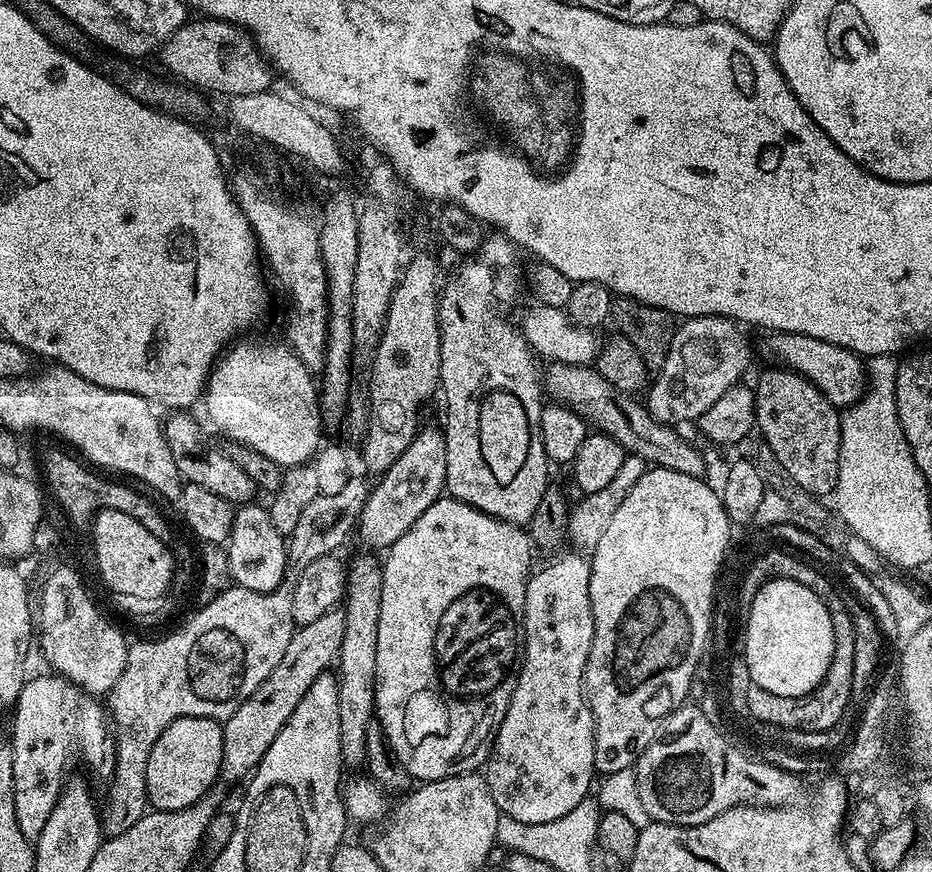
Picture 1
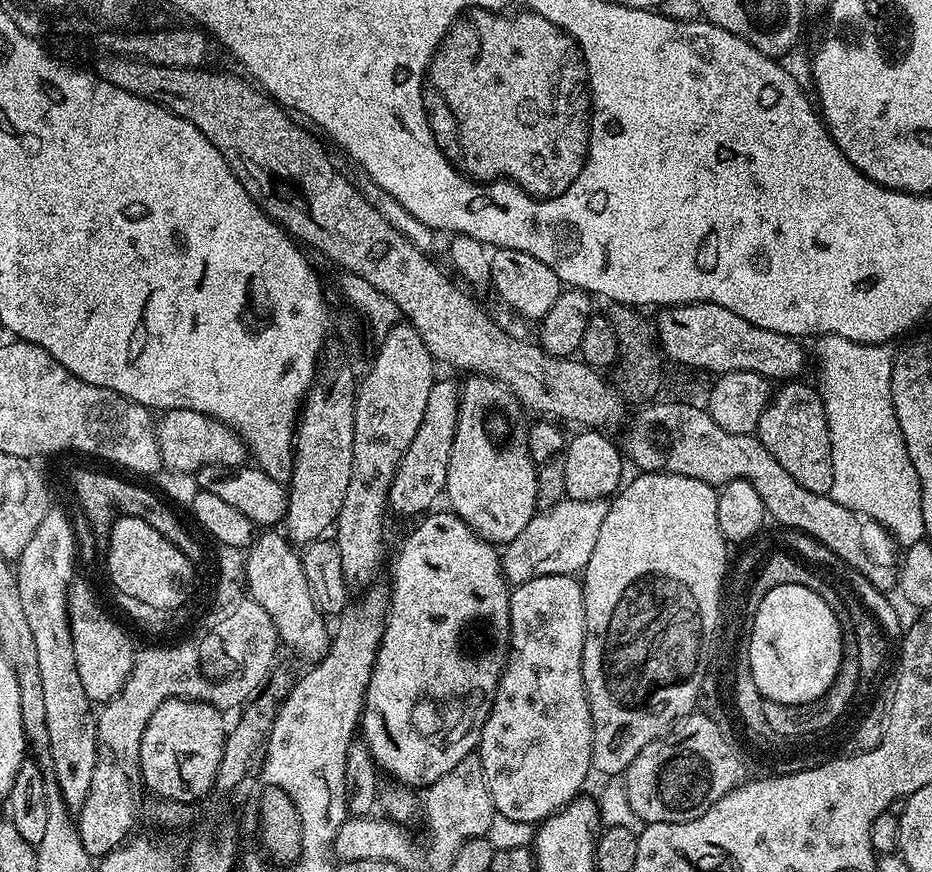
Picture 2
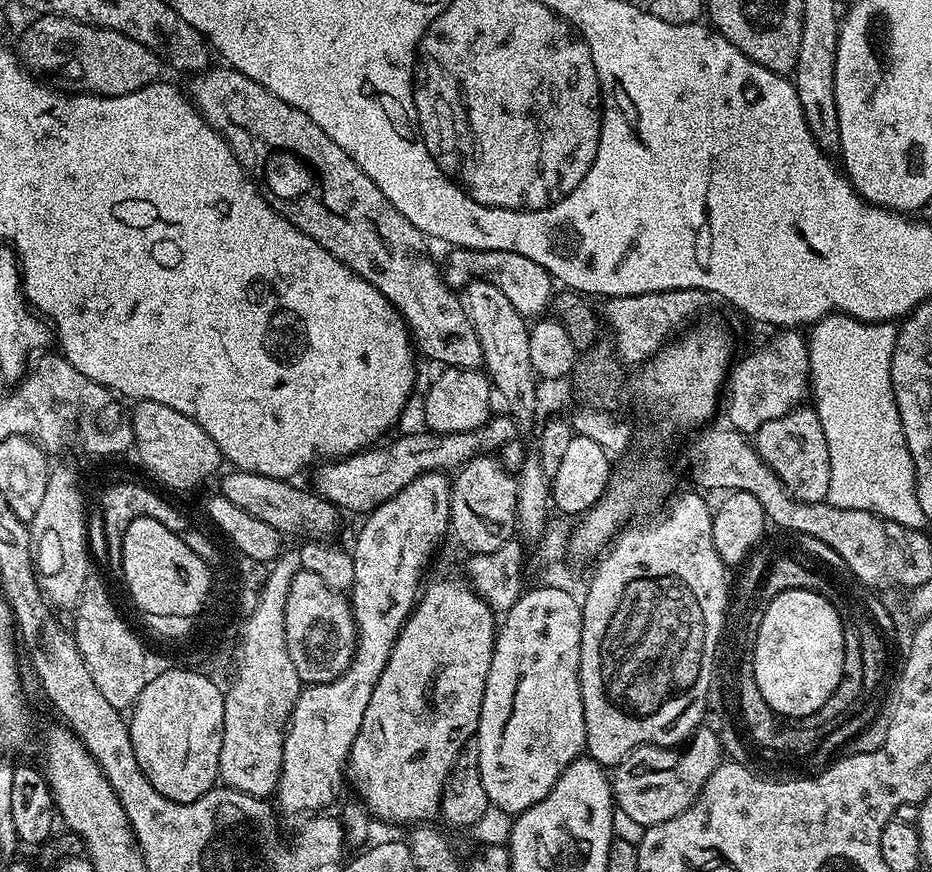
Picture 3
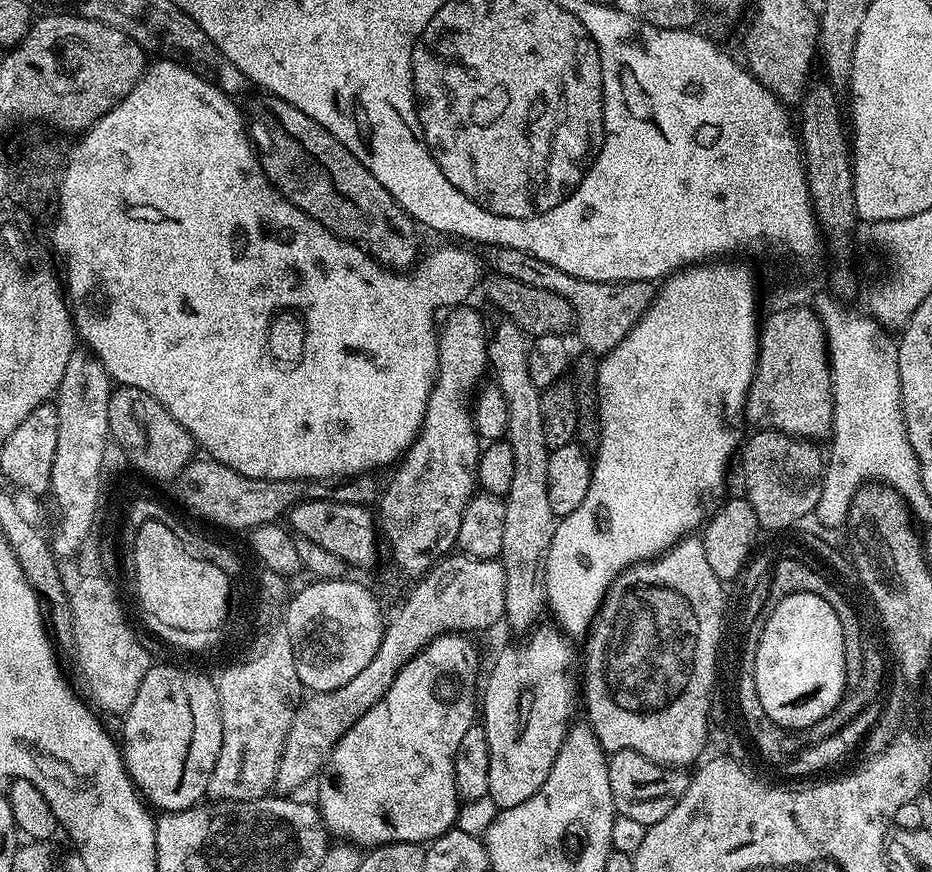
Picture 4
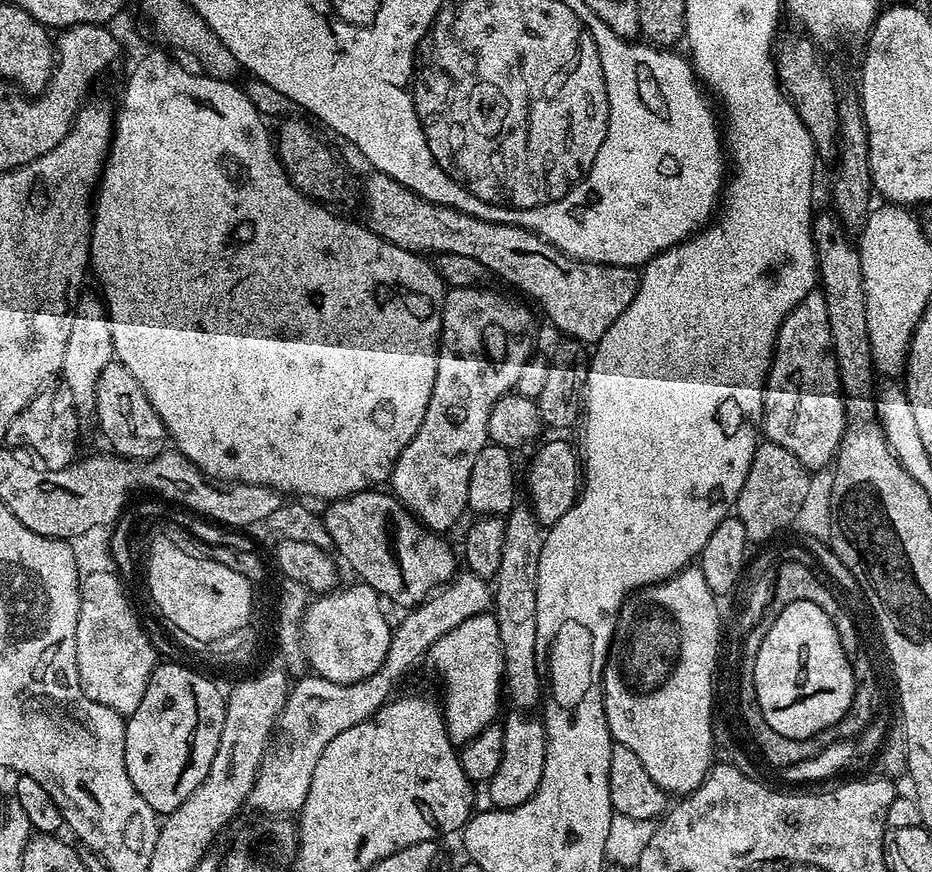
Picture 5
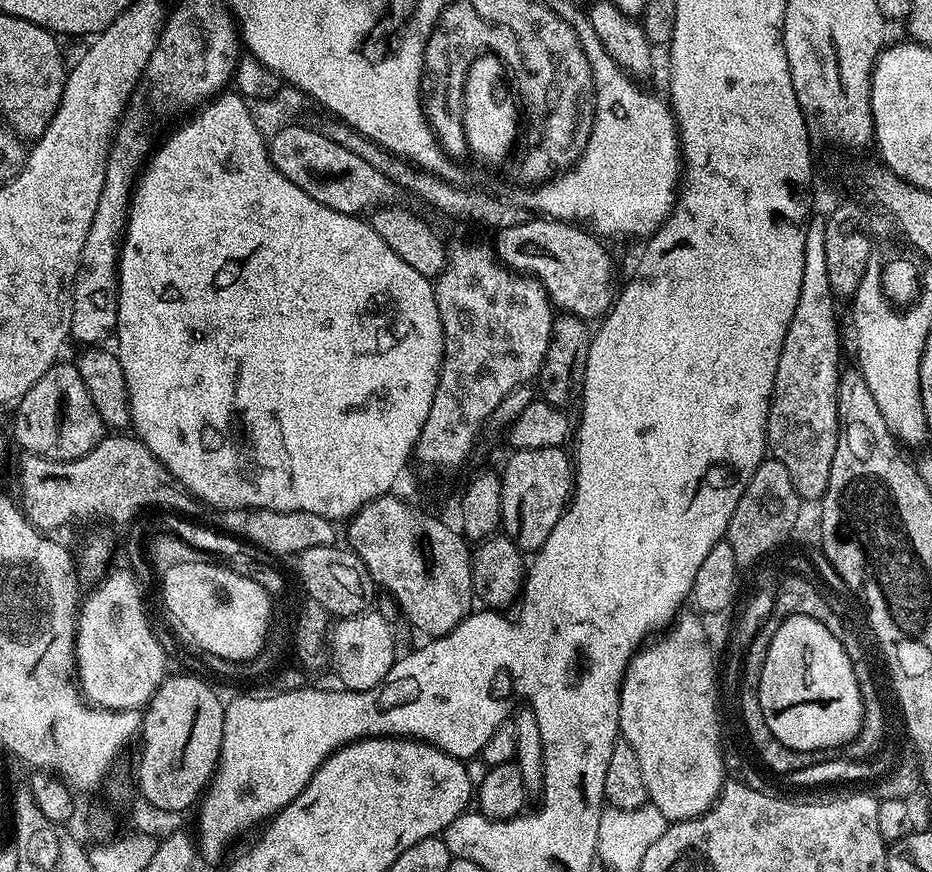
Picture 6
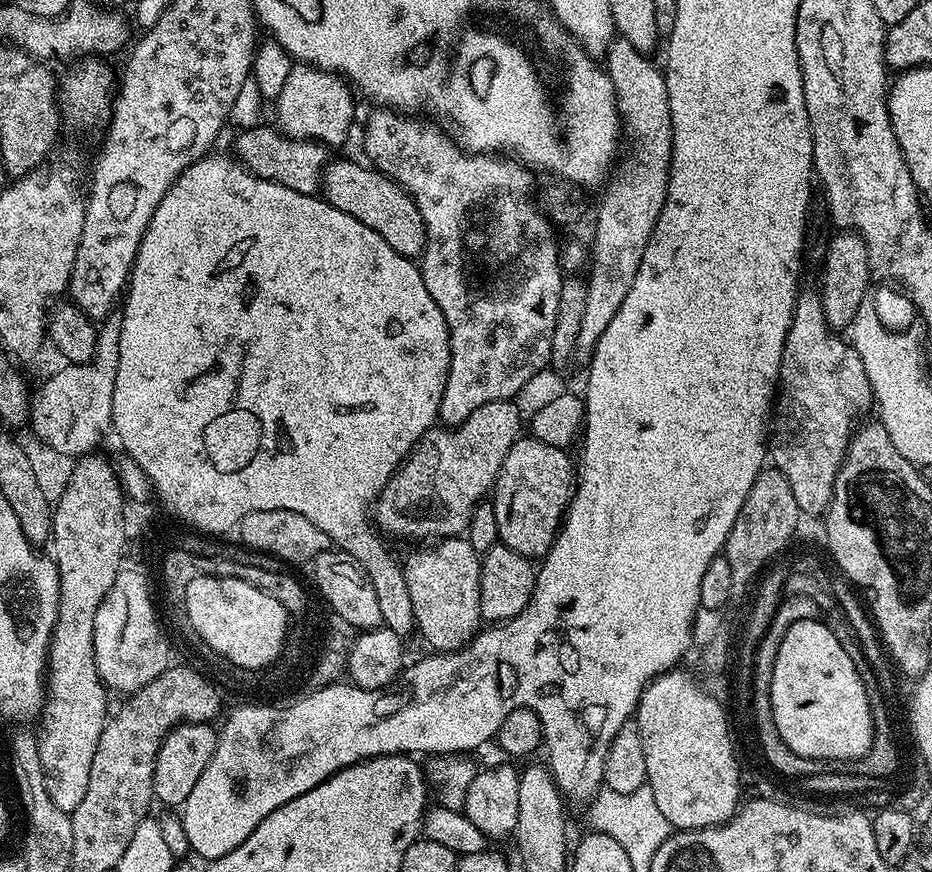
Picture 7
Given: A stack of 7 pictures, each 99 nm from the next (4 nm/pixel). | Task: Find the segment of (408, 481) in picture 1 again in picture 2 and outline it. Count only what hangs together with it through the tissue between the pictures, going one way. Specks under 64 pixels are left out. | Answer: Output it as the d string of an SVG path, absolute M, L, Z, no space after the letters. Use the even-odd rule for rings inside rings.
M444 378L433 384L430 399L426 402L426 414L422 414L422 426L418 426L418 434L414 434L414 442L410 442L410 450L406 450L390 486L388 506L393 513L419 517L435 505L432 503L439 496L441 499L445 495L446 470L456 437L456 423L460 418L460 389L459 383Z

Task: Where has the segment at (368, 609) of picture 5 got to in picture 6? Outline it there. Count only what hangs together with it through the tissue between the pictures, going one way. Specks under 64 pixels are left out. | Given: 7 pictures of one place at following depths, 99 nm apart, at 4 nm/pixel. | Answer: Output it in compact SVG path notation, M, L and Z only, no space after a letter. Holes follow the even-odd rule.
M369 610L337 619L335 623L330 628L330 664L336 667L336 676L344 683L341 685L350 692L365 692L389 679L398 660L390 621L378 610Z

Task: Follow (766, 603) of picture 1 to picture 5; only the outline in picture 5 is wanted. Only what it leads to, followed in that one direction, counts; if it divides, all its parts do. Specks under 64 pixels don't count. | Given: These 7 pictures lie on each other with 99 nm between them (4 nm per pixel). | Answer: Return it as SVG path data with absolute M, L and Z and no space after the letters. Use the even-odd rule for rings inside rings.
M809 601L794 602L770 623L762 646L754 662L754 704L762 710L762 718L770 722L778 734L792 739L808 739L834 726L852 706L856 682L853 661L842 650L842 642L835 623L819 606Z

